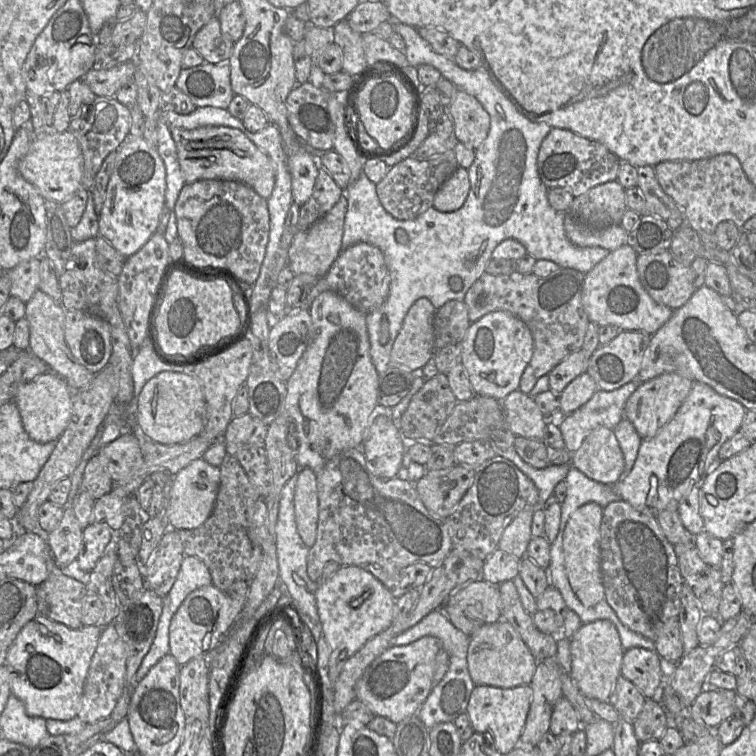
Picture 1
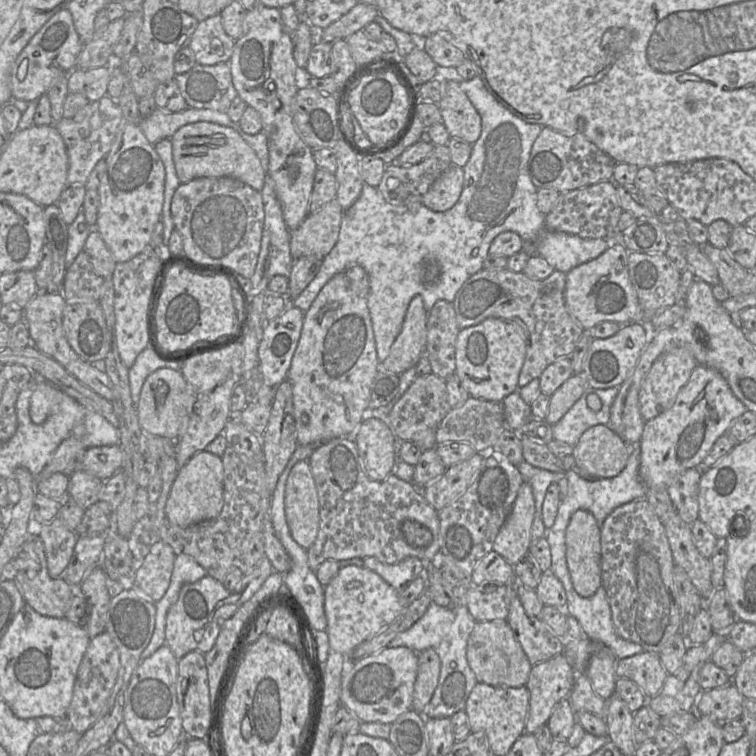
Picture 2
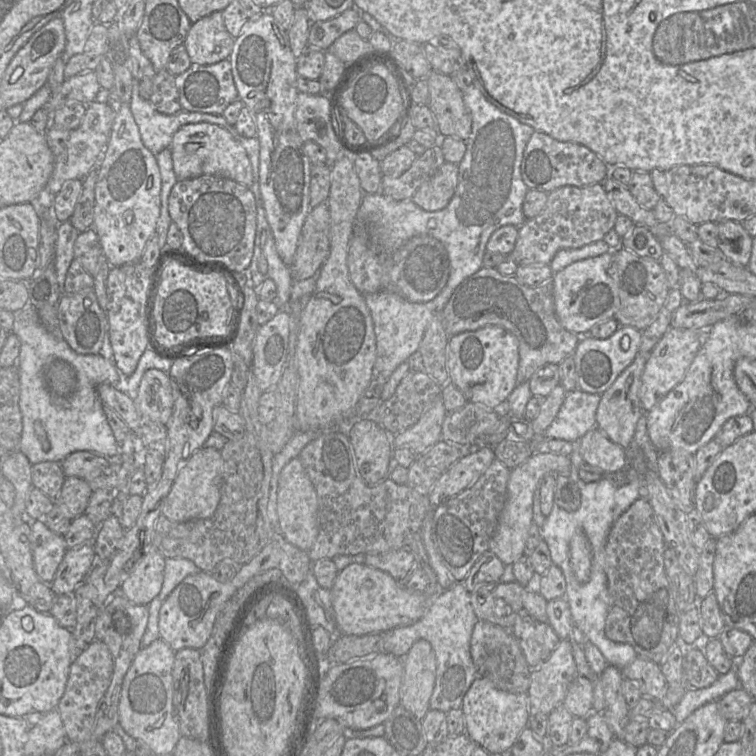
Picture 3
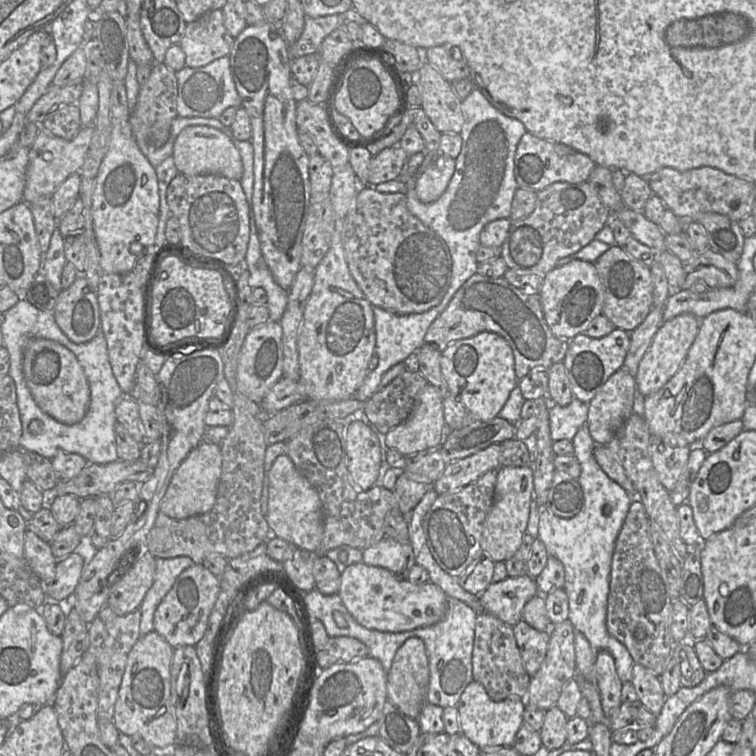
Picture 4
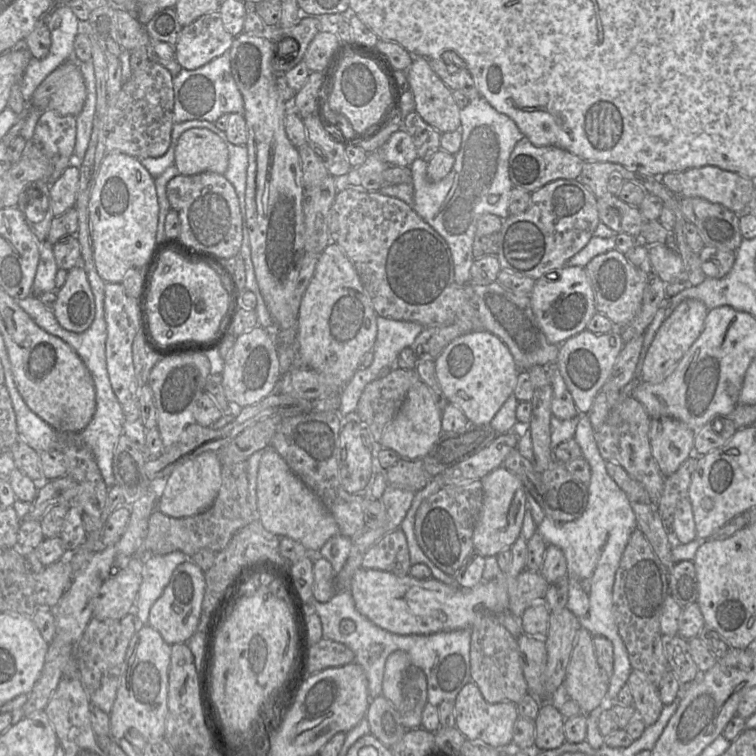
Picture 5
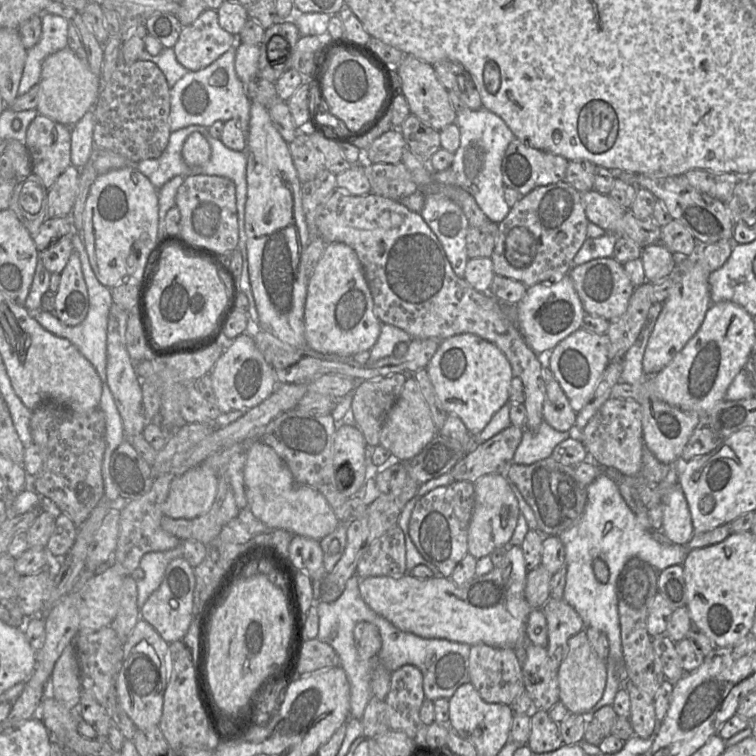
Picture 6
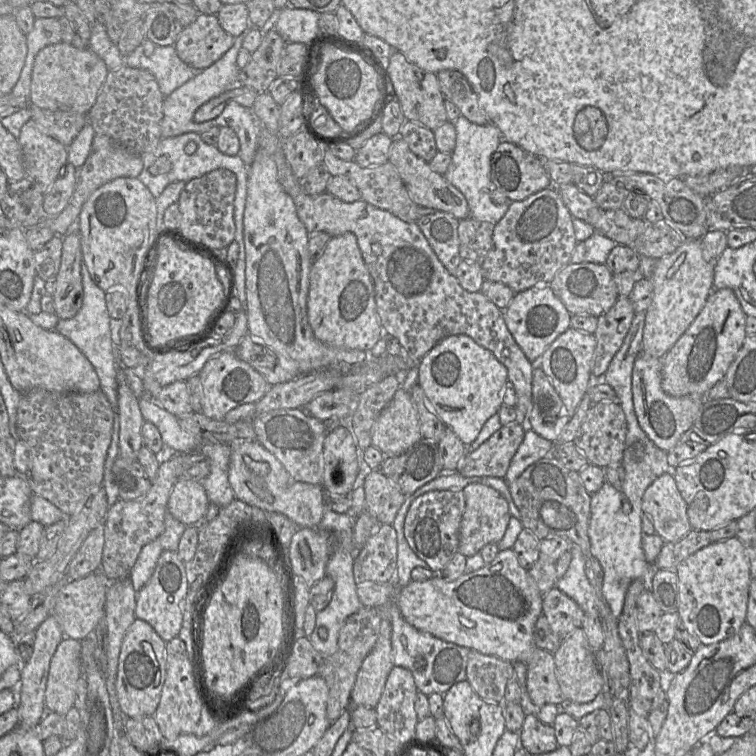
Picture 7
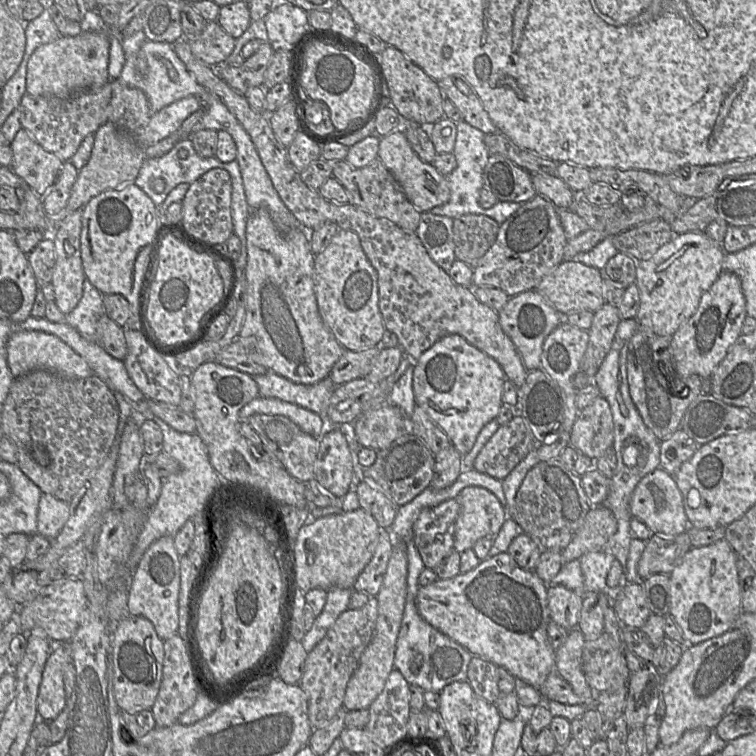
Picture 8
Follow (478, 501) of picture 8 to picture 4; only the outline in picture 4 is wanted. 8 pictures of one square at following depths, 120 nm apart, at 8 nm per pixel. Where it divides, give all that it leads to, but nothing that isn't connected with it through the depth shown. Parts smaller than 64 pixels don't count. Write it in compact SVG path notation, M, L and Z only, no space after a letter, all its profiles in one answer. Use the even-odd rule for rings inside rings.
M530 465L498 468L493 504L484 523L480 543L482 552L492 561L505 562L519 549L527 529L533 495L534 477Z

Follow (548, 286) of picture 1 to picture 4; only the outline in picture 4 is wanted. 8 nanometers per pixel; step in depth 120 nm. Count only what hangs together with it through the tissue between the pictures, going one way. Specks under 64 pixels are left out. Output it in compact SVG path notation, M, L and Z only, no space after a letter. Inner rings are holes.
M475 273L457 290L447 307L431 323L424 343L429 343L442 353L451 342L484 331L500 335L510 345L518 380L534 368L548 369L553 364L562 362L570 341L560 339L551 332L544 317L538 291L517 288L504 277Z

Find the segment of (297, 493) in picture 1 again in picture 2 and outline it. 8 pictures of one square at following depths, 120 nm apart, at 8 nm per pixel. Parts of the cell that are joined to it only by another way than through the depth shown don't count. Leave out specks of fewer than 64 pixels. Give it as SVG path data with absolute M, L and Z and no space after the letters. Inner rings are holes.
M307 460L297 462L288 475L284 510L292 538L308 550L318 535L320 513L316 485Z

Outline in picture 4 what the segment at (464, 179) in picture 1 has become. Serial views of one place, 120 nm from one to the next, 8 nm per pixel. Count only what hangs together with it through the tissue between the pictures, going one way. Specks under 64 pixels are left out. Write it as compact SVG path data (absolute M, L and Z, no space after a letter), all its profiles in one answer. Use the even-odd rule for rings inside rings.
M439 153L426 170L416 177L415 191L425 204L437 201L446 191L456 170L456 160Z

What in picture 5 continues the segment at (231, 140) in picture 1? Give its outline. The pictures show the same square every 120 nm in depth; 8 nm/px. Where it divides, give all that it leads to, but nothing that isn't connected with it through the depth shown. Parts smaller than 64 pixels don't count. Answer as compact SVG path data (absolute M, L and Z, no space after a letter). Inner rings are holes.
M191 128L181 134L175 148L175 166L181 175L204 172L222 174L229 164L224 141L207 128Z

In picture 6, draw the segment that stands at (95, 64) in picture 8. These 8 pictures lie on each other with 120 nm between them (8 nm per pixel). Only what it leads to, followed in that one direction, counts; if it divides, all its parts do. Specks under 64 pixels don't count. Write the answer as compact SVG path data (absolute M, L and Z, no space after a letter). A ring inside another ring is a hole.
M68 47L49 55L42 63L42 71L38 83L38 114L72 127L84 114L92 110L100 89L101 77L94 74Z

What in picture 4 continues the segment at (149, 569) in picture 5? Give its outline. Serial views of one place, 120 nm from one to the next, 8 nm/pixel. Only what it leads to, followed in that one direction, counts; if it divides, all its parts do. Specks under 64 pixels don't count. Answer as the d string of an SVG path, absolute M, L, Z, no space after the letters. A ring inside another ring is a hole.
M186 556L169 559L156 559L156 570L151 588L146 593L139 608L141 612L140 634L154 631L154 614L159 604L170 591L177 577L187 568L195 565Z

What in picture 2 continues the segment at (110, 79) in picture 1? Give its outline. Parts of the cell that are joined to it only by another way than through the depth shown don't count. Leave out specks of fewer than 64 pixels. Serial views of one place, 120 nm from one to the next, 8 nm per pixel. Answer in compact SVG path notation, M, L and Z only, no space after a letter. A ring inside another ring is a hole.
M107 66L89 70L74 69L67 76L69 93L80 93L90 102L107 95L110 68Z

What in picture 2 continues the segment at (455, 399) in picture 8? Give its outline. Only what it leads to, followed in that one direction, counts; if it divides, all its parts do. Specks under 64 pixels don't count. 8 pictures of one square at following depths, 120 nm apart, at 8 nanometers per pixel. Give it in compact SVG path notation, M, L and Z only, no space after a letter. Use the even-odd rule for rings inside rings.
M490 317L460 330L456 340L455 373L470 396L502 402L519 388L518 379L525 356L526 340L522 329L514 322Z

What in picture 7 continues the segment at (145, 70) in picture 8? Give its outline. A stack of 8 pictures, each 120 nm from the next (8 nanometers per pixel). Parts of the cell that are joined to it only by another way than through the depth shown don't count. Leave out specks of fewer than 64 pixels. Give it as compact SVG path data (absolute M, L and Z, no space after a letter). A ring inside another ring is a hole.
M142 43L129 56L124 58L124 65L131 68L144 69L152 73L164 97L170 95L175 89L192 79L198 72L202 71L196 70L183 62L179 58L174 45L171 45L171 48L167 49L155 48L153 54L147 57L144 54Z

